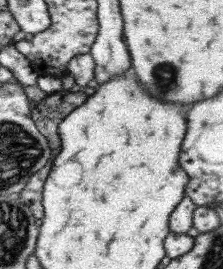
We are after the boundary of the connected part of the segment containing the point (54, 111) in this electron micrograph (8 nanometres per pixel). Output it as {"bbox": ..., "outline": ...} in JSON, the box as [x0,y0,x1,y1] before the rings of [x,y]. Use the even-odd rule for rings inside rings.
{"bbox":[29,90,86,160],"outline":[[[66,90],[46,95],[40,101],[29,102],[29,116],[35,124],[36,130],[46,138],[50,146],[50,159],[53,160],[59,152],[61,143],[57,135],[57,125],[75,107],[86,101],[82,90],[70,93]]]}

